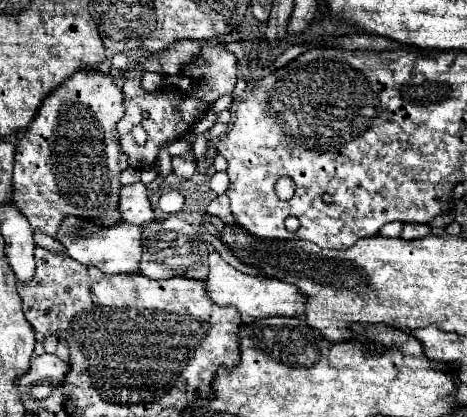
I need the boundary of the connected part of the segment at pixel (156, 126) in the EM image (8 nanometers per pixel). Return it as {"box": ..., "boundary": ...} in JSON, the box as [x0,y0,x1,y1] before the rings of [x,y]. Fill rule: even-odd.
{"box":[117,46,239,170],"boundary":[[[202,46],[201,52],[193,56],[193,60],[185,62],[181,70],[185,76],[191,80],[191,88],[183,90],[179,86],[161,86],[157,92],[147,92],[141,88],[141,78],[145,74],[141,64],[133,64],[131,70],[125,72],[125,84],[123,84],[123,94],[125,94],[125,116],[123,120],[117,122],[117,132],[119,132],[119,142],[121,150],[127,154],[129,166],[143,170],[145,166],[155,166],[159,152],[165,150],[171,142],[181,138],[183,134],[193,132],[193,126],[197,124],[199,118],[203,118],[213,106],[215,100],[219,100],[225,94],[233,94],[235,82],[237,82],[237,66],[239,60],[237,56],[227,50],[225,46]],[[143,112],[149,112],[149,118],[143,118]],[[141,124],[147,130],[147,144],[139,146],[135,144],[131,130],[133,126]]]}

